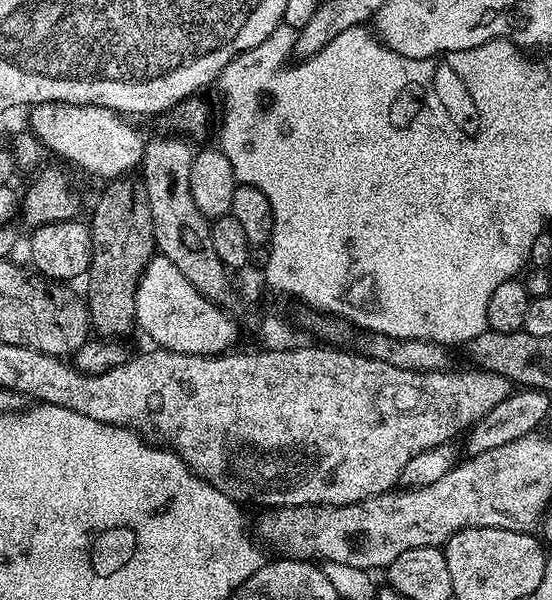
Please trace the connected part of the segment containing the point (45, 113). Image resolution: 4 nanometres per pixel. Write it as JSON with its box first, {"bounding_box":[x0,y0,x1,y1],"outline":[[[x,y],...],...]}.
{"bounding_box":[29,101,147,179],"outline":[[[45,101],[29,110],[29,132],[37,137],[45,150],[95,173],[105,179],[122,178],[133,174],[141,166],[146,153],[147,138],[129,125],[127,118],[103,105],[63,105]]]}

